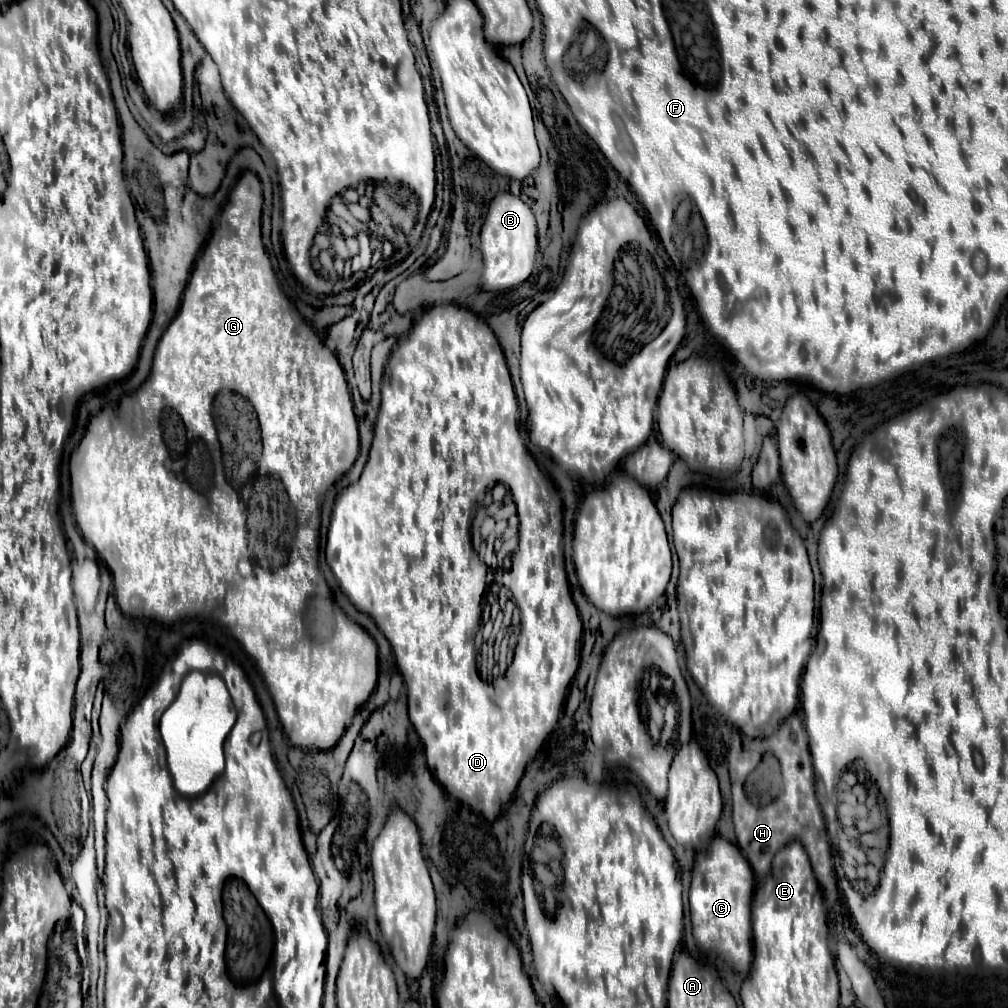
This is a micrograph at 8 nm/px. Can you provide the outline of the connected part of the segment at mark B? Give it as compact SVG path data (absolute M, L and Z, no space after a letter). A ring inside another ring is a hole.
M508 192L496 194L496 198L490 202L480 232L480 248L484 256L480 288L484 292L500 292L526 282L534 272L534 260L538 252L538 230L532 210L520 198Z

